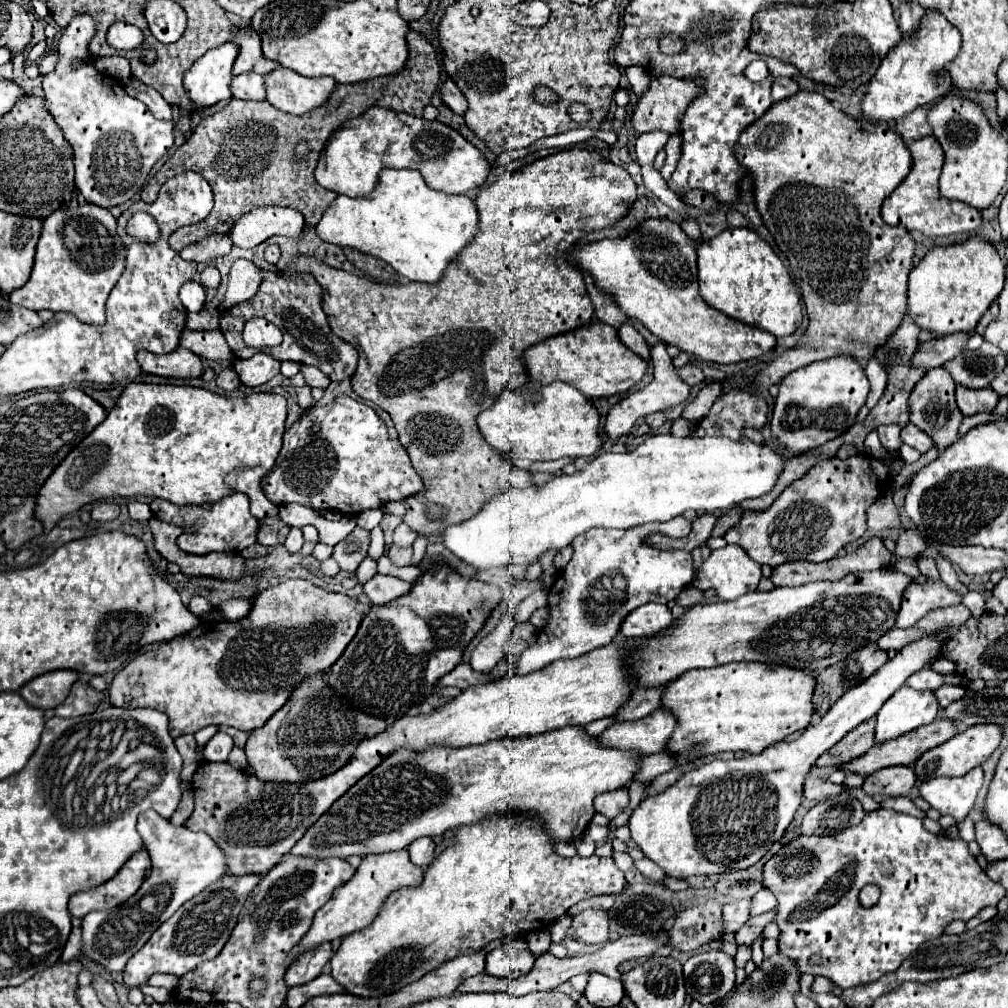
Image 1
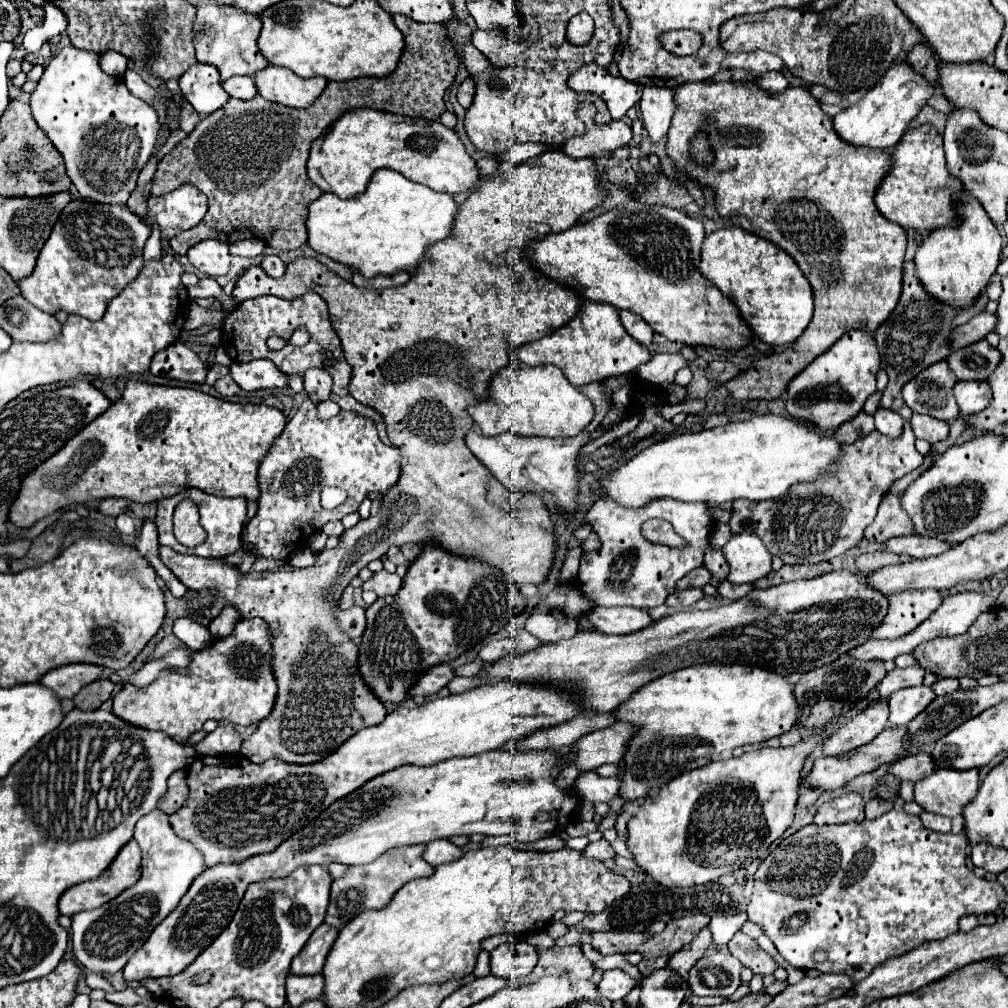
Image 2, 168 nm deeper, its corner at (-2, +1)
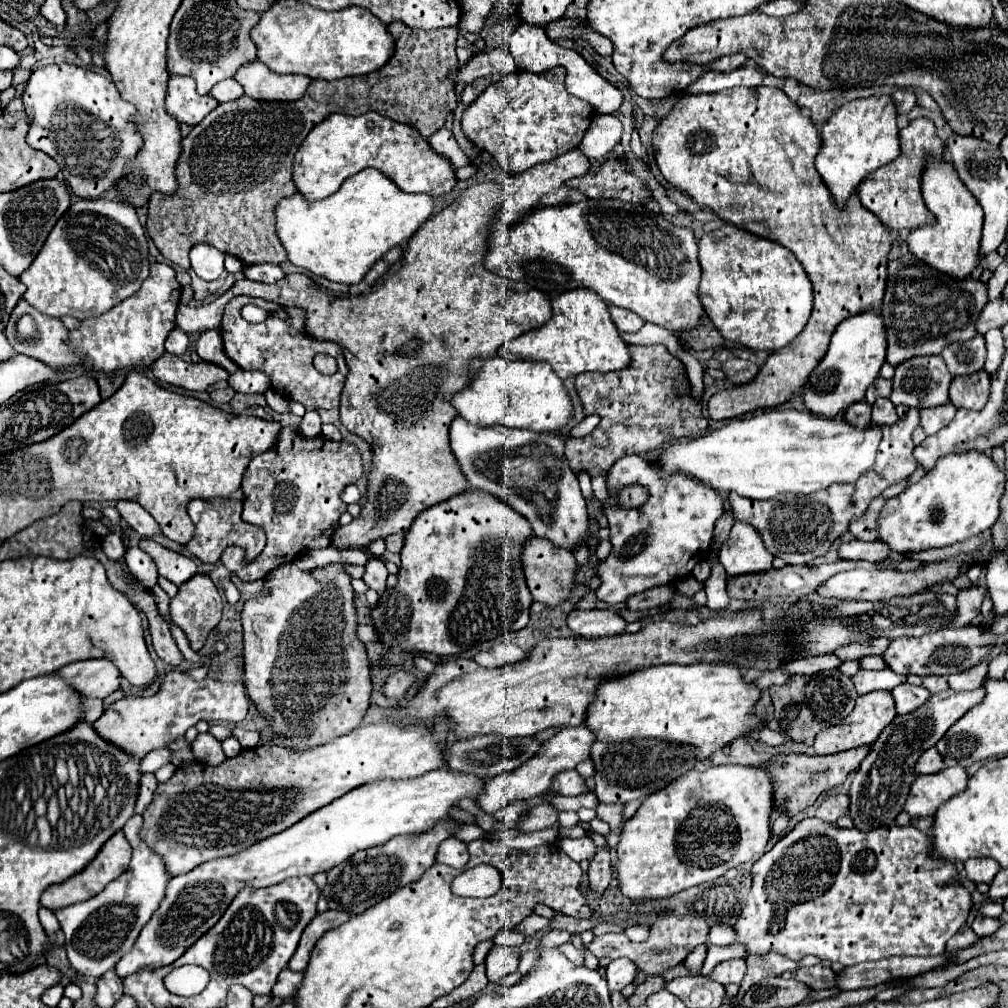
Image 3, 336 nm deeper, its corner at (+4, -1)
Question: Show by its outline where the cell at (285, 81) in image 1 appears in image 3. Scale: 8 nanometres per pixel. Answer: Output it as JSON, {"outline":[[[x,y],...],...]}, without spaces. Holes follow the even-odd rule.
{"outline":[[[254,60],[252,64],[242,66],[234,78],[242,84],[244,92],[250,98],[276,100],[276,102],[300,100],[312,82],[308,76],[276,74],[268,70],[268,66],[262,64],[260,60]]]}

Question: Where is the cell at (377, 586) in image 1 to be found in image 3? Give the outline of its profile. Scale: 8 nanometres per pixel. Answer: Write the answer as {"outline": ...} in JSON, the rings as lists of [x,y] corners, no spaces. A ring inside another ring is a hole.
{"outline":[[[370,558],[370,562],[366,564],[366,572],[364,572],[364,582],[368,588],[376,590],[378,594],[382,594],[386,590],[386,578],[388,578],[388,570],[384,566],[384,562],[380,558]]]}

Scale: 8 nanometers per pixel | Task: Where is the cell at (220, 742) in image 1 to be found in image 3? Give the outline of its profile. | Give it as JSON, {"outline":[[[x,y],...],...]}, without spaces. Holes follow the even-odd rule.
{"outline":[[[234,734],[222,740],[222,748],[224,748],[224,754],[226,754],[228,758],[238,756],[238,752],[242,752],[242,746],[240,746],[240,742],[238,742],[238,738],[236,738]]]}

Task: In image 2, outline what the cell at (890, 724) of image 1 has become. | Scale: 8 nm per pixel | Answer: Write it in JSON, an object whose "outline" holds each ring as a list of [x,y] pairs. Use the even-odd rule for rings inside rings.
{"outline":[[[912,686],[904,690],[896,690],[890,698],[890,724],[892,726],[906,726],[910,718],[920,714],[932,700],[936,698],[934,690],[928,686]]]}

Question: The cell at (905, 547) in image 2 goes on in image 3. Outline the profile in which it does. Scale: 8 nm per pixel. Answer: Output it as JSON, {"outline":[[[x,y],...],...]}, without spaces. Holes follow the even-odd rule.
{"outline":[[[852,540],[848,544],[840,544],[838,548],[842,560],[868,560],[868,562],[882,562],[890,556],[890,548],[882,544],[882,540],[876,542],[862,542]]]}

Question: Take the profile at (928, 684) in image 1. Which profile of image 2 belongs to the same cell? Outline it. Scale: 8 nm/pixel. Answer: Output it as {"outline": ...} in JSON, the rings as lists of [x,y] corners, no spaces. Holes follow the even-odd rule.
{"outline":[[[918,666],[894,668],[894,670],[886,672],[886,676],[874,686],[872,694],[880,696],[880,698],[888,698],[896,690],[910,688],[910,686],[920,686],[922,680],[924,680],[924,670],[920,670]]]}

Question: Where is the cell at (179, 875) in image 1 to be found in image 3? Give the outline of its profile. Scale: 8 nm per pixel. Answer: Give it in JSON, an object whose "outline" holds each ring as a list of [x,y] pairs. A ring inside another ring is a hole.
{"outline":[[[140,814],[132,816],[122,828],[126,840],[134,850],[134,856],[130,860],[128,870],[118,880],[110,882],[98,896],[54,912],[66,936],[64,948],[68,960],[72,968],[82,976],[100,978],[108,970],[112,970],[118,964],[118,960],[126,952],[130,952],[134,940],[138,938],[138,932],[142,932],[142,928],[148,924],[150,916],[158,910],[158,904],[166,894],[166,884],[170,882],[172,876],[166,872],[166,864],[158,856],[158,852],[150,850],[150,846],[144,844],[144,840],[140,838],[140,830],[142,830]]]}

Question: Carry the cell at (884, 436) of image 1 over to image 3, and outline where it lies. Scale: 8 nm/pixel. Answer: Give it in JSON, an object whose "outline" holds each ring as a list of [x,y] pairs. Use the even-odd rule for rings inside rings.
{"outline":[[[878,398],[872,406],[872,422],[874,424],[886,424],[892,426],[898,422],[898,414],[894,404],[888,398]]]}

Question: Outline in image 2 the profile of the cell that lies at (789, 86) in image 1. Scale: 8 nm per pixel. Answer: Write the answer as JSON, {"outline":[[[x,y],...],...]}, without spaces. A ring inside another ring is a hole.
{"outline":[[[764,72],[756,82],[766,92],[780,92],[788,86],[788,80],[780,72]]]}

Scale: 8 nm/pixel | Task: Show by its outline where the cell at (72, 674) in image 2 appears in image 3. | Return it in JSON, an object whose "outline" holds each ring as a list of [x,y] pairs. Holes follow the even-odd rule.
{"outline":[[[110,660],[72,662],[56,672],[82,698],[106,698],[120,688],[122,676]]]}

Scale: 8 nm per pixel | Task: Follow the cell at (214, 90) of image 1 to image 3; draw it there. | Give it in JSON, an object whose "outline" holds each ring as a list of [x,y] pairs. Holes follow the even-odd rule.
{"outline":[[[170,76],[168,80],[168,94],[166,94],[166,110],[184,124],[198,124],[204,120],[206,114],[210,114],[218,102],[206,94],[200,96],[196,92],[194,80],[188,76]]]}

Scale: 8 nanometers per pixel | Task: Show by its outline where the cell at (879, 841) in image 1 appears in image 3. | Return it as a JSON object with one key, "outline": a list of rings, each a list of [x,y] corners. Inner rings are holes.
{"outline":[[[806,818],[800,824],[796,824],[782,840],[778,840],[770,852],[766,852],[758,862],[754,862],[752,890],[742,914],[738,916],[738,922],[734,924],[736,942],[744,942],[752,954],[774,950],[788,956],[794,962],[812,954],[826,962],[840,962],[842,966],[854,966],[860,962],[882,960],[890,956],[936,956],[946,950],[946,942],[966,924],[970,908],[972,908],[972,894],[966,888],[962,888],[960,882],[950,882],[956,876],[958,876],[956,866],[944,858],[936,858],[932,852],[932,838],[920,832],[918,828],[914,828],[912,824],[908,826],[894,824],[890,828],[876,828],[870,832],[862,832],[858,828],[840,828],[836,824],[826,824],[818,818]]]}

